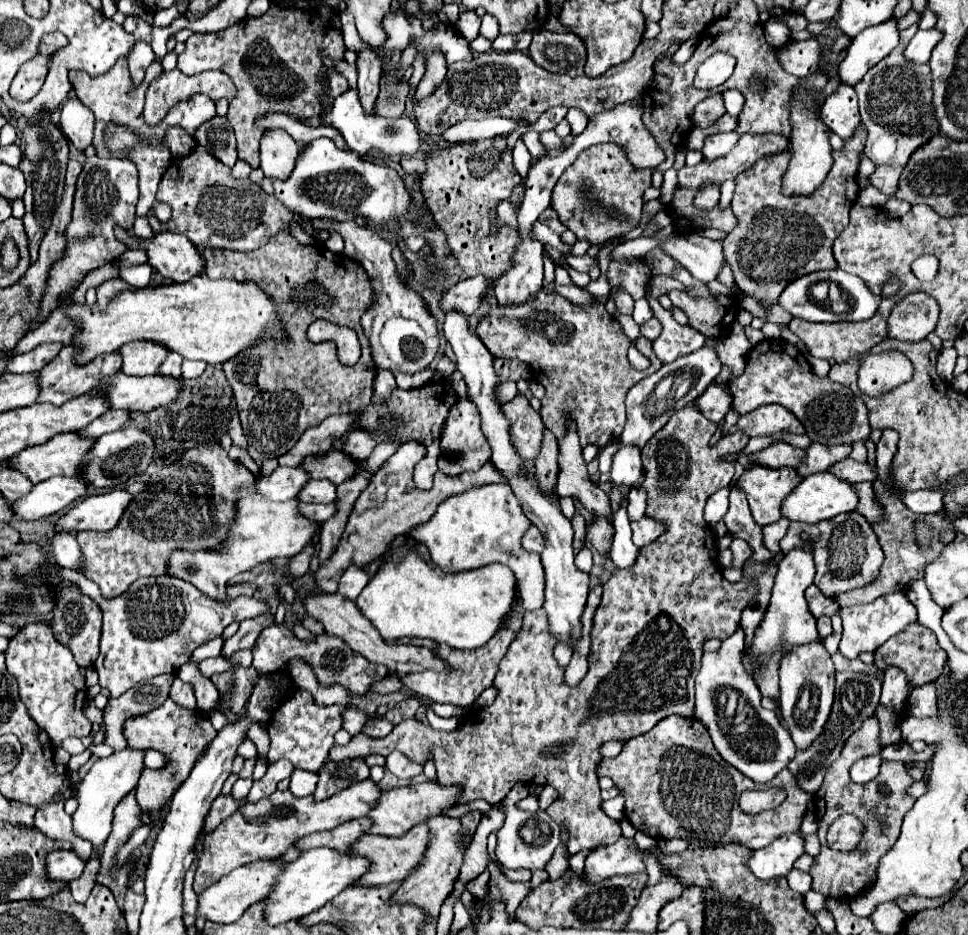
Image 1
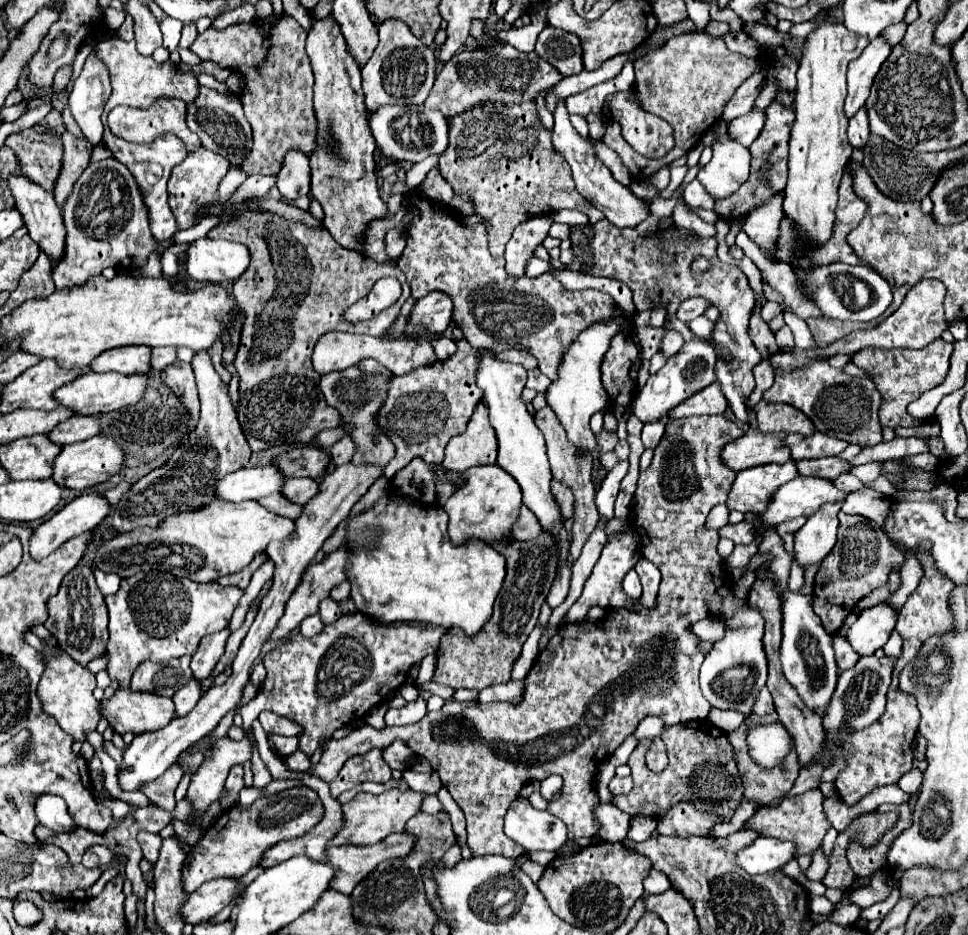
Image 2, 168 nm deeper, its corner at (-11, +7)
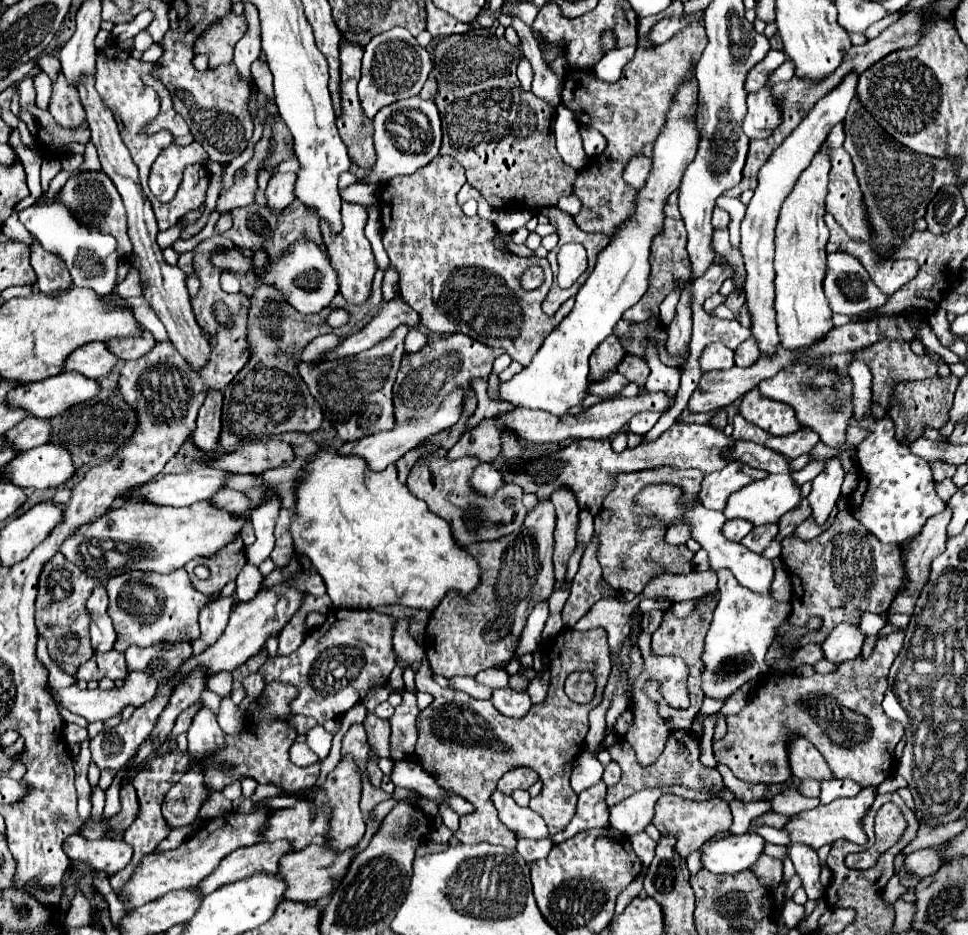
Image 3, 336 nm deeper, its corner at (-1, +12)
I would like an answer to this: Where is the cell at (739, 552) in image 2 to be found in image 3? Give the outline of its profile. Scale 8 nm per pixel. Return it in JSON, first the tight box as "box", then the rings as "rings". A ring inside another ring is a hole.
{"box":[724,474,802,526],"rings":[[[768,474],[766,478],[756,480],[754,484],[748,484],[740,492],[734,492],[734,496],[730,496],[730,500],[726,502],[724,516],[726,520],[744,518],[744,520],[750,520],[754,526],[760,526],[766,522],[778,522],[788,510],[796,508],[800,500],[802,500],[800,488],[794,486],[790,474]]]}

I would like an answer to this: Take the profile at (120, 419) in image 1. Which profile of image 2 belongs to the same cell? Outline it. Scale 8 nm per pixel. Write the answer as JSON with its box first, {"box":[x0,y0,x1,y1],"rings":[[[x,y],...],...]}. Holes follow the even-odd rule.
{"box":[50,415,100,445],"rings":[[[74,415],[72,419],[60,423],[52,433],[50,439],[58,445],[70,445],[78,441],[86,441],[88,437],[94,437],[100,433],[100,419],[98,415]]]}

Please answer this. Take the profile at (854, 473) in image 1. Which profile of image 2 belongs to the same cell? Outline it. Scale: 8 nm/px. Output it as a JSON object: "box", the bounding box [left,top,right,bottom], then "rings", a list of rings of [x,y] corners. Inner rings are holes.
{"box":[796,457,852,479],"rings":[[[822,457],[822,459],[810,459],[810,461],[796,461],[800,475],[814,475],[824,479],[836,479],[842,473],[850,473],[852,465],[850,461],[842,457]]]}

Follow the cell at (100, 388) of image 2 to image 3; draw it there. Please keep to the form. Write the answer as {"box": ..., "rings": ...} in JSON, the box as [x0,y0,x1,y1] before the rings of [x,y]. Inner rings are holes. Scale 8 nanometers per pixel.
{"box":[6,372,98,418],"rings":[[[60,372],[58,376],[50,376],[46,380],[40,380],[38,384],[20,384],[16,388],[12,388],[6,394],[6,402],[12,408],[22,408],[26,410],[30,416],[36,418],[50,418],[50,416],[58,416],[62,414],[66,408],[78,404],[78,402],[86,402],[92,396],[96,396],[98,392],[98,384],[86,376],[80,376],[78,372]]]}

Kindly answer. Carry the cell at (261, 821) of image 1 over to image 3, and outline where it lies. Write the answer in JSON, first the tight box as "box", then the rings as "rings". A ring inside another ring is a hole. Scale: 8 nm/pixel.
{"box":[118,808,270,910],"rings":[[[260,808],[254,810],[252,814],[238,814],[238,812],[228,812],[224,816],[218,816],[214,820],[206,820],[200,824],[196,834],[192,838],[186,838],[176,850],[166,850],[166,852],[152,852],[142,856],[140,864],[134,868],[130,880],[126,886],[120,888],[118,898],[124,904],[124,910],[134,910],[140,908],[152,900],[162,898],[164,894],[172,890],[182,890],[182,888],[192,888],[200,884],[214,868],[218,868],[220,860],[234,852],[240,846],[250,846],[262,840],[258,834],[262,824],[266,822],[266,816],[270,810]]]}

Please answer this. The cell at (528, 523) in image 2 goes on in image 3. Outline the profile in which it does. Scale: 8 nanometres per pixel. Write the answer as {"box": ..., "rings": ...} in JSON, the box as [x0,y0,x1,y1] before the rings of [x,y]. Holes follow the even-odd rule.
{"box":[408,456,526,548],"rings":[[[426,456],[420,458],[408,474],[408,490],[424,500],[440,518],[444,518],[452,532],[454,540],[462,544],[462,548],[482,542],[482,540],[498,540],[506,534],[512,534],[514,530],[522,528],[526,508],[522,504],[522,488],[516,484],[504,484],[498,488],[494,496],[482,496],[480,492],[474,494],[474,488],[470,488],[470,472],[480,464],[480,460],[474,460],[474,456],[462,456],[458,460],[450,460],[446,456]]]}

